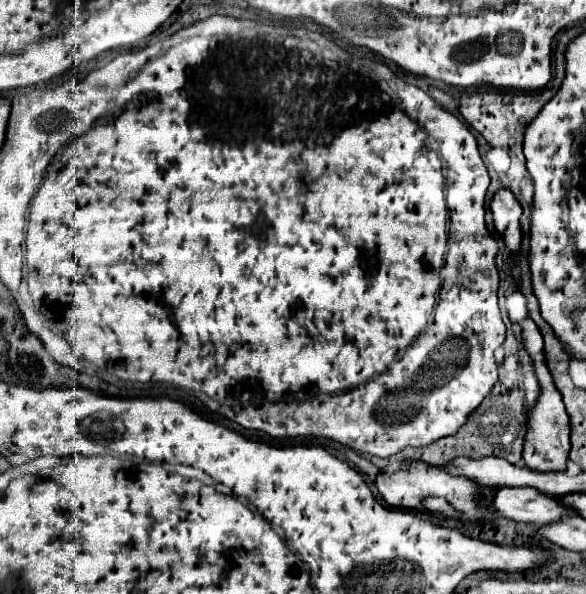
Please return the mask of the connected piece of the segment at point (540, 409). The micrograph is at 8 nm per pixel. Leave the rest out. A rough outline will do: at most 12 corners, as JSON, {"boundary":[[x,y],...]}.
{"boundary":[[527,319],[523,345],[541,385],[523,449],[531,471],[565,471],[569,415]]}

